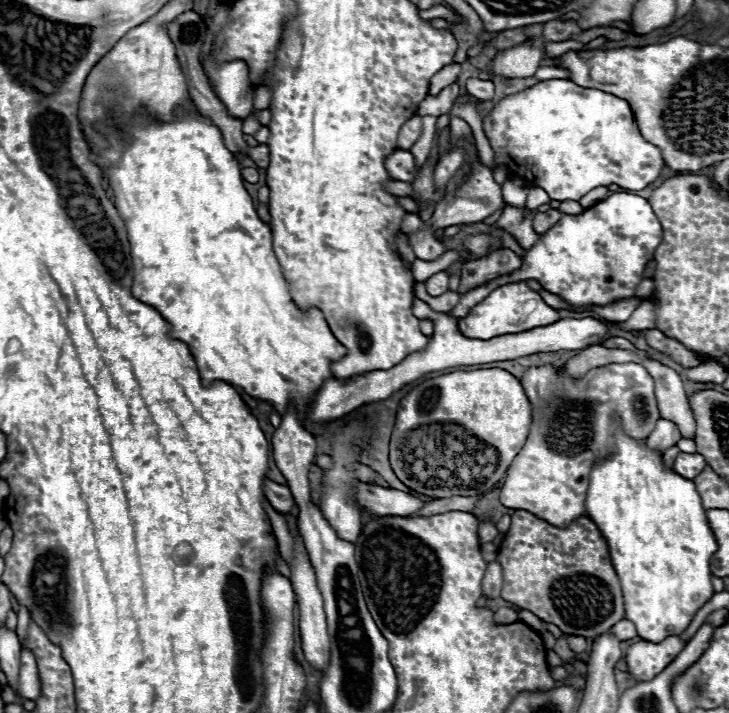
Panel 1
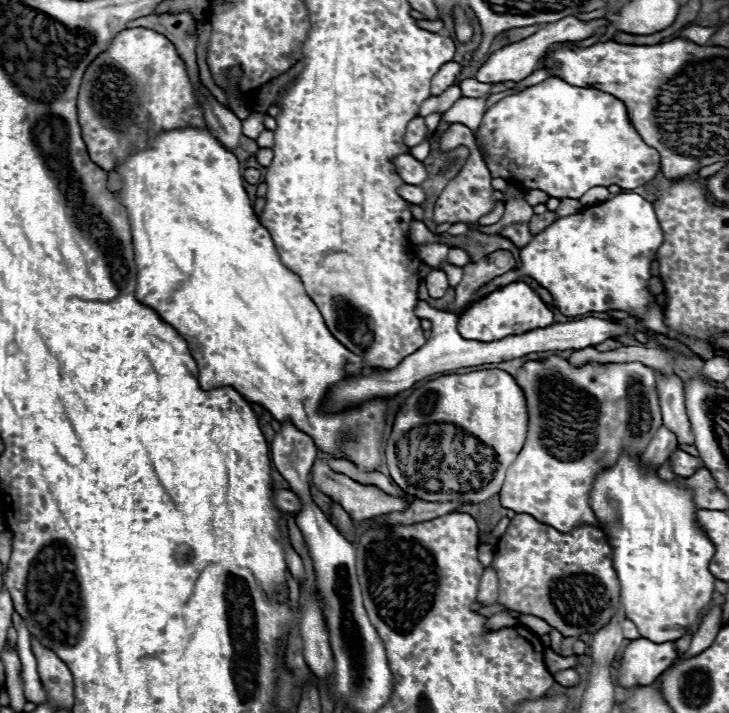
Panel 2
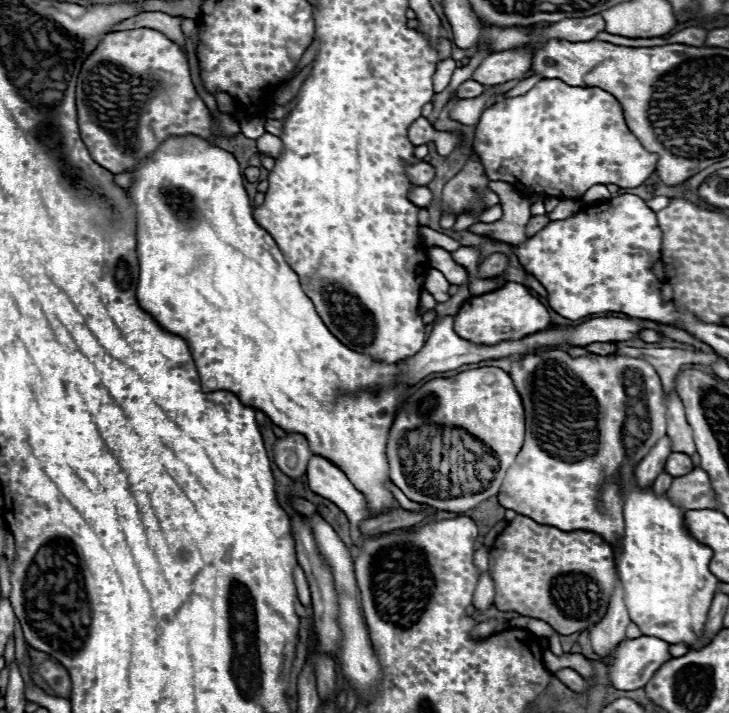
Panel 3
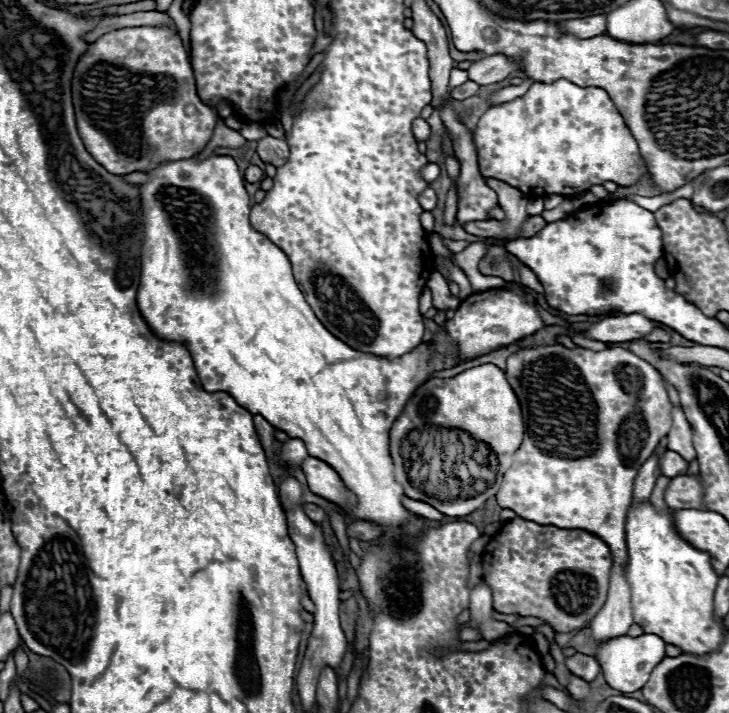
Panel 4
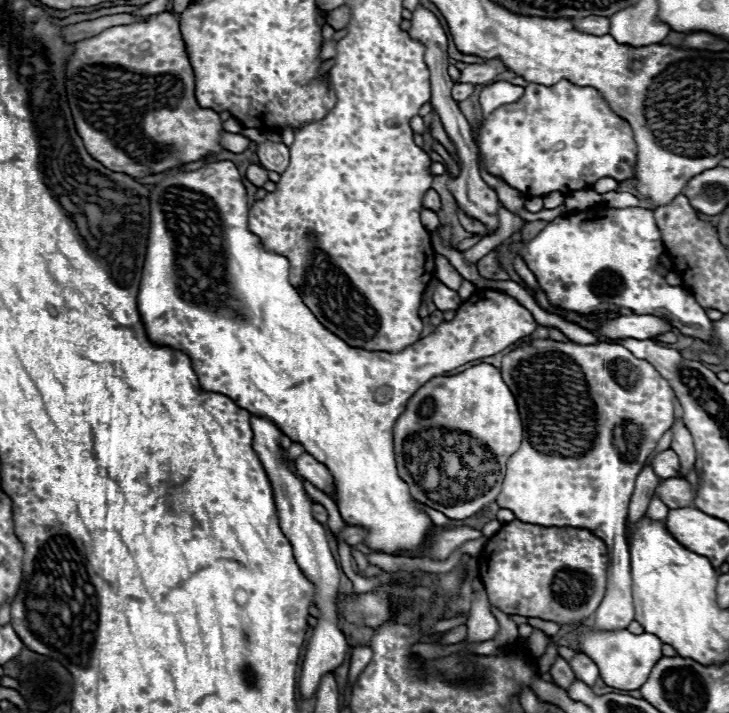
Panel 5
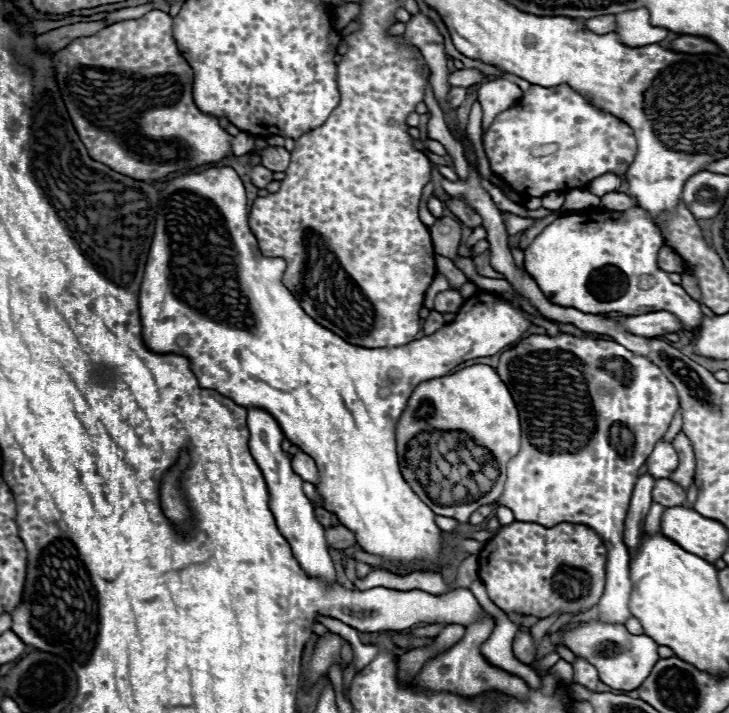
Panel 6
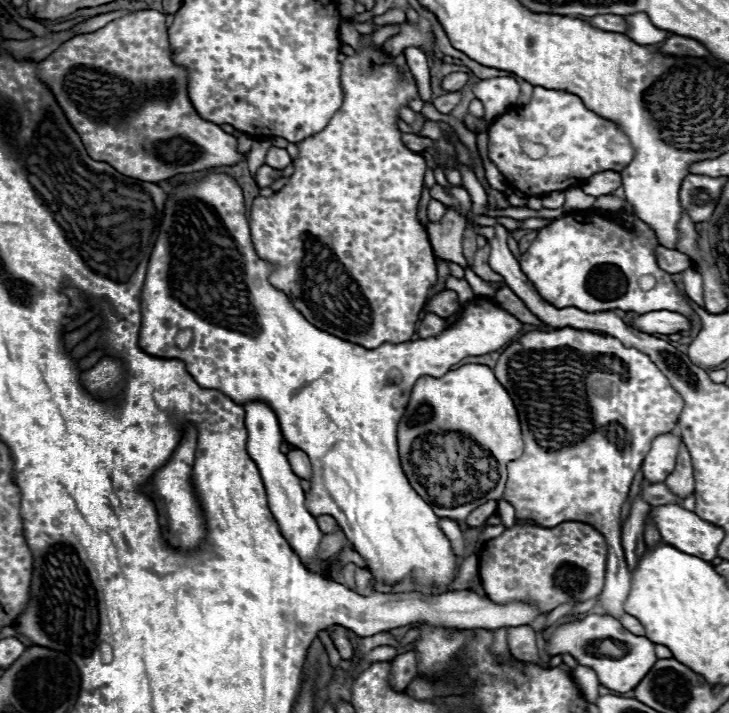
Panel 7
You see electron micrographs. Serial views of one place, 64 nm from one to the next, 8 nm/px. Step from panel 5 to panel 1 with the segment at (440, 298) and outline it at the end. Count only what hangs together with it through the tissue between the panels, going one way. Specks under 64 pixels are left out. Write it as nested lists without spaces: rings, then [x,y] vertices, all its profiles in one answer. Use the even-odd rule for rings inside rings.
[[[438,272],[432,274],[428,280],[424,280],[426,290],[430,296],[440,296],[444,292],[448,292],[448,274],[446,272]]]

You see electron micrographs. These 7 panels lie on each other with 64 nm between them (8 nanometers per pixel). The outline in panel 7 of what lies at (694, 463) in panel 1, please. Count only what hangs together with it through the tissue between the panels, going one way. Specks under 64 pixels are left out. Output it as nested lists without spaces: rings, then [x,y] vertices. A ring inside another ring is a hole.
[[[660,434],[654,438],[648,456],[642,462],[642,472],[648,482],[664,482],[666,476],[676,466],[680,436],[676,434]]]

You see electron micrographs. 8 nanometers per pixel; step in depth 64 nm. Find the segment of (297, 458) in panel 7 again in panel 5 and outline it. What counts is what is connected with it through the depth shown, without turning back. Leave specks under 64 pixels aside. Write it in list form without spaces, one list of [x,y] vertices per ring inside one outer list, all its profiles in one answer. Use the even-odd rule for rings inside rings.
[[[302,454],[296,460],[296,468],[304,476],[304,480],[308,480],[310,484],[314,484],[320,492],[324,492],[324,494],[332,492],[334,478],[330,476],[328,468],[324,464],[320,464],[316,458],[312,458],[310,454]]]

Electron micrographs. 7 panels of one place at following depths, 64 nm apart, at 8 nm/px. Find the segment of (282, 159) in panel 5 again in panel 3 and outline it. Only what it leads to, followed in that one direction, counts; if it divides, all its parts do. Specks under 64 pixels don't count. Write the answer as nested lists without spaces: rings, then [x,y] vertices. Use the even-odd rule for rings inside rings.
[[[266,132],[266,134],[262,134],[262,136],[258,138],[258,152],[260,152],[260,154],[270,154],[272,158],[278,158],[282,148],[284,148],[284,146],[282,146],[280,138],[274,136],[274,134],[268,134],[268,132]]]

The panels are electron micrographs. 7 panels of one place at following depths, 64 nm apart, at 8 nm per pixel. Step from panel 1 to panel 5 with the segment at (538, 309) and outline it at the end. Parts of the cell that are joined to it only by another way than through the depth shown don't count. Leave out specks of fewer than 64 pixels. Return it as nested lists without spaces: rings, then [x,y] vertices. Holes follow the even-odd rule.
[[[220,160],[220,162],[210,162],[206,166],[200,166],[198,170],[190,170],[184,172],[184,166],[176,166],[170,168],[166,172],[162,172],[162,180],[152,184],[150,188],[150,232],[148,232],[148,246],[146,246],[146,260],[144,260],[144,270],[142,270],[142,282],[140,282],[140,292],[138,292],[138,310],[142,316],[142,322],[146,326],[146,332],[150,336],[150,340],[154,344],[160,346],[172,346],[178,348],[182,352],[186,352],[192,358],[192,368],[198,374],[200,386],[208,392],[220,392],[230,396],[240,408],[246,408],[248,412],[268,418],[270,422],[274,422],[292,442],[300,442],[308,454],[312,454],[318,462],[326,464],[332,478],[334,478],[334,502],[338,504],[338,510],[344,518],[346,524],[350,526],[362,526],[368,530],[368,538],[366,538],[366,546],[378,552],[386,552],[386,554],[398,554],[398,552],[414,552],[418,550],[428,534],[430,534],[430,524],[432,520],[418,510],[416,500],[408,494],[408,484],[404,480],[398,478],[396,472],[396,460],[394,460],[394,448],[392,448],[392,426],[398,418],[398,414],[404,412],[406,402],[412,398],[412,394],[424,384],[428,382],[432,376],[442,376],[448,370],[454,370],[466,362],[484,358],[484,356],[492,356],[500,350],[504,350],[506,346],[514,344],[516,340],[530,336],[536,328],[538,322],[534,320],[534,316],[530,314],[530,310],[526,310],[516,298],[500,292],[500,290],[476,290],[458,310],[456,316],[450,322],[442,322],[434,334],[422,338],[420,342],[408,346],[406,350],[398,352],[398,354],[388,354],[388,352],[370,352],[370,350],[360,350],[360,348],[352,348],[348,346],[344,340],[336,338],[330,330],[326,330],[316,316],[308,310],[308,306],[302,302],[298,290],[290,284],[288,280],[288,258],[276,252],[270,252],[262,246],[262,240],[252,234],[248,230],[248,198],[246,198],[246,188],[242,184],[242,176],[238,172],[238,168],[234,166],[234,162],[230,160]]]

